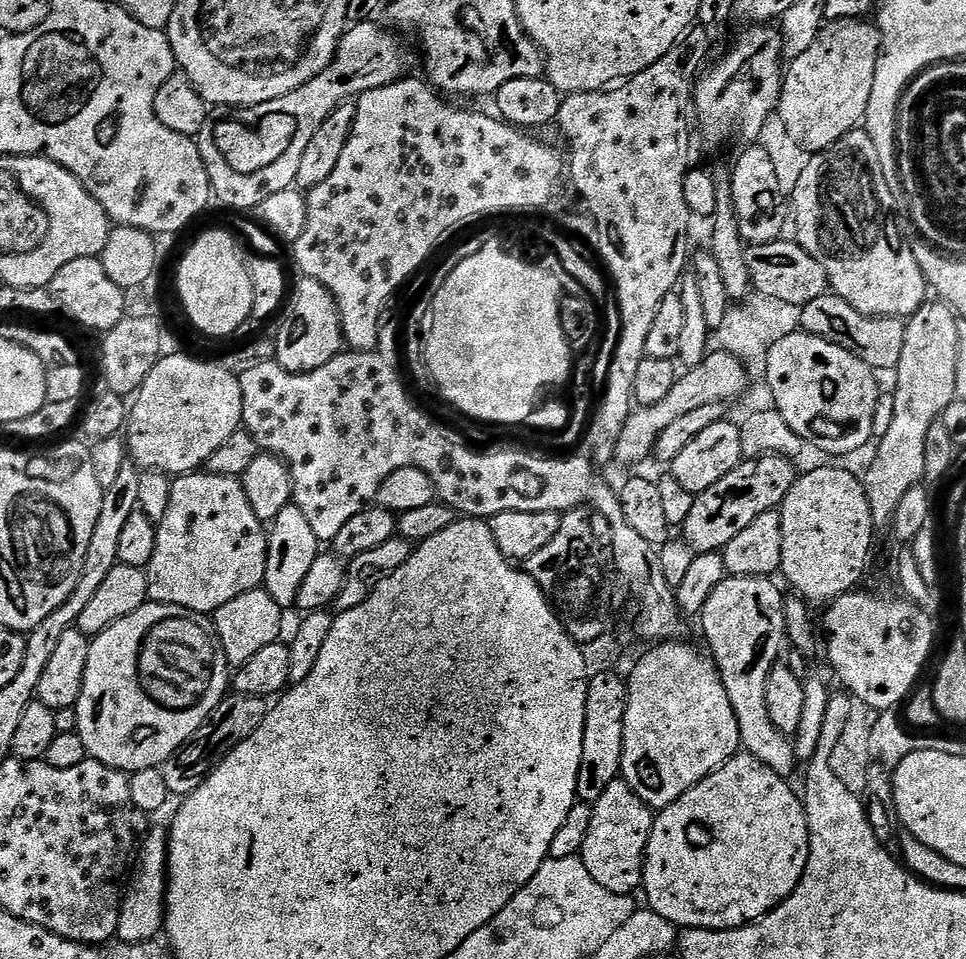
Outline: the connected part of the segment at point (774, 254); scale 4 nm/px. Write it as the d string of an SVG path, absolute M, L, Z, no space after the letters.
M781 238L772 243L751 245L746 248L745 262L753 291L768 298L781 299L791 305L804 307L829 291L826 272L812 255L794 240Z

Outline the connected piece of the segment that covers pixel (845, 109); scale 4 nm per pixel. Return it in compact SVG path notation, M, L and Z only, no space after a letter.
M857 18L847 22L836 22L831 26L825 27L820 33L820 37L814 42L814 46L810 46L810 50L806 50L806 54L802 54L796 60L791 61L787 65L786 71L782 76L782 83L780 85L780 102L778 105L778 117L784 123L784 128L788 131L788 136L800 148L805 148L808 154L815 154L824 152L830 146L834 146L834 142L838 142L838 138L842 138L847 132L851 132L853 128L857 127L863 121L866 114L866 106L870 102L870 90L874 90L874 70L876 63L880 57L880 30L875 23L864 24L863 19Z

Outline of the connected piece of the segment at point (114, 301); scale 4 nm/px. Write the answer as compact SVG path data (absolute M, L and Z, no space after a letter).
M100 256L90 258L74 258L58 274L54 274L50 285L51 294L60 304L60 312L70 319L77 320L84 328L93 328L97 334L108 332L118 322L122 322L126 315L124 309L125 289L119 288L106 274L106 266Z

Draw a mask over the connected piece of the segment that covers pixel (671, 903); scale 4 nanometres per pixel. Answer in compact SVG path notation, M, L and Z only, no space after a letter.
M737 754L721 768L714 770L702 782L698 782L682 798L678 798L673 804L659 809L655 813L652 829L650 830L650 842L644 855L644 882L642 893L646 899L647 907L652 911L662 914L666 922L676 925L677 929L709 928L710 930L726 930L727 928L741 928L747 924L753 924L755 920L761 920L767 912L772 912L786 899L798 886L802 874L806 870L808 851L810 850L810 838L808 837L808 819L804 813L803 799L792 789L789 781L783 780L770 766L762 766L758 758L747 754Z

